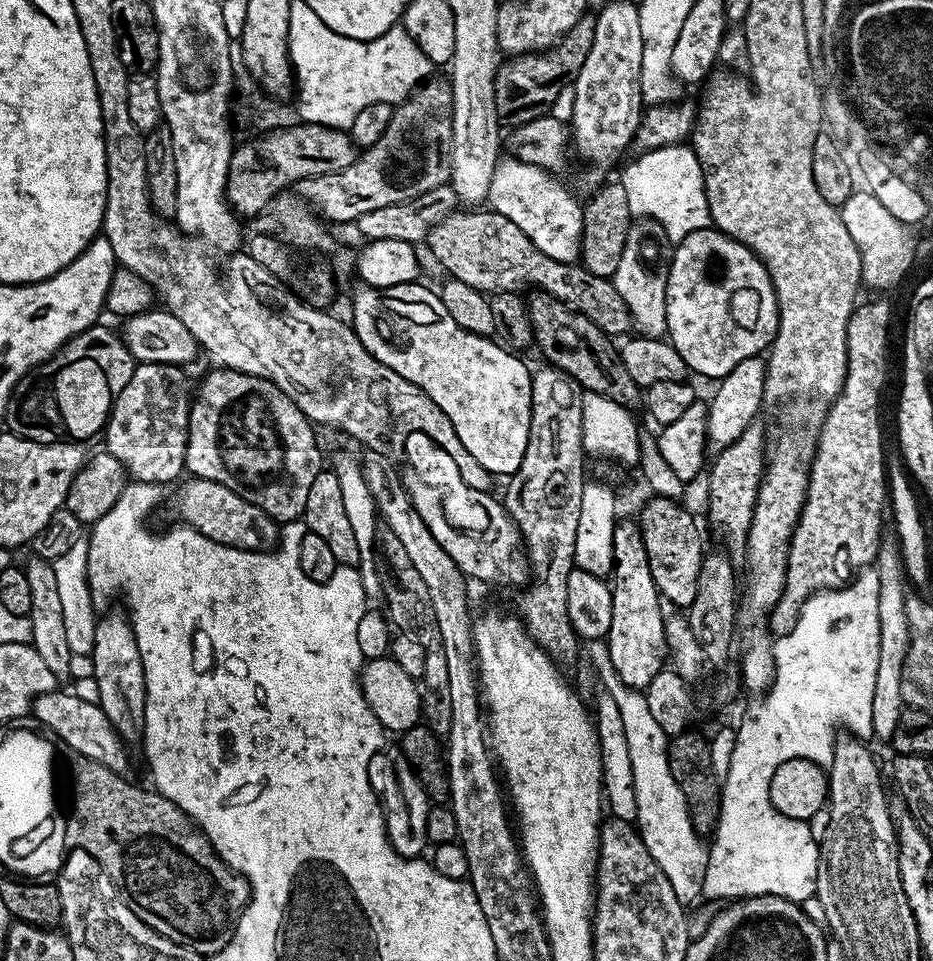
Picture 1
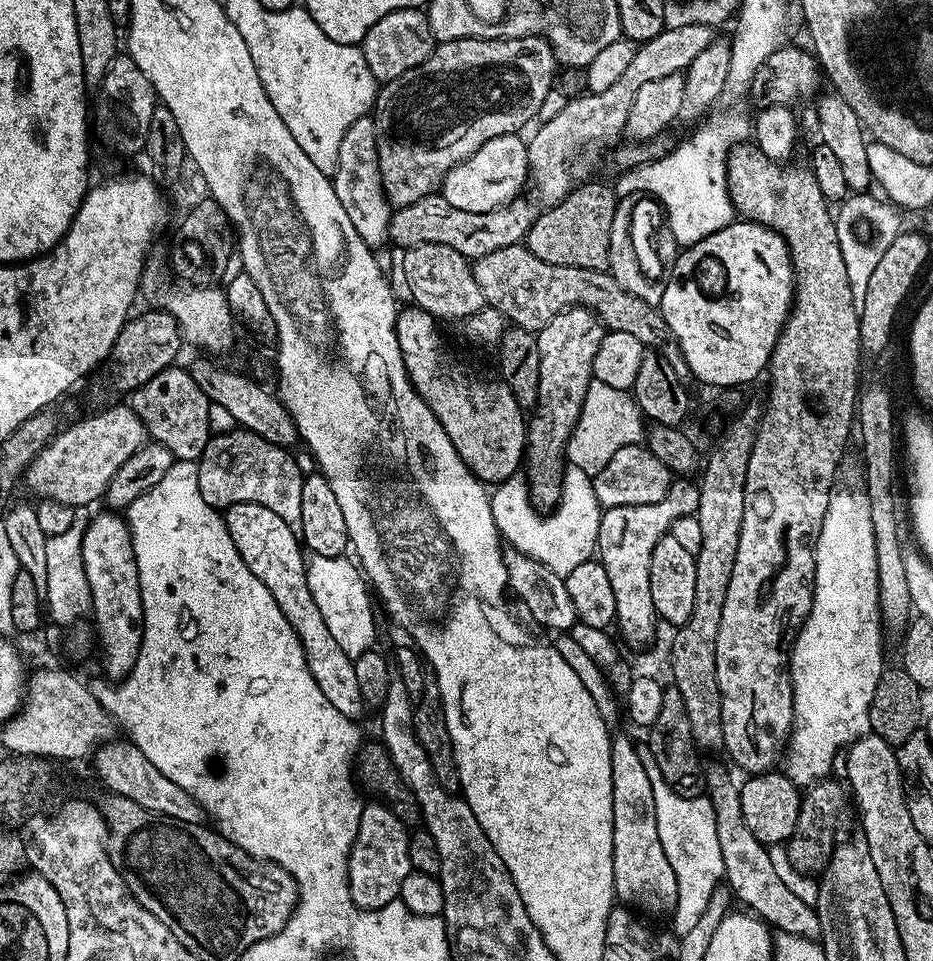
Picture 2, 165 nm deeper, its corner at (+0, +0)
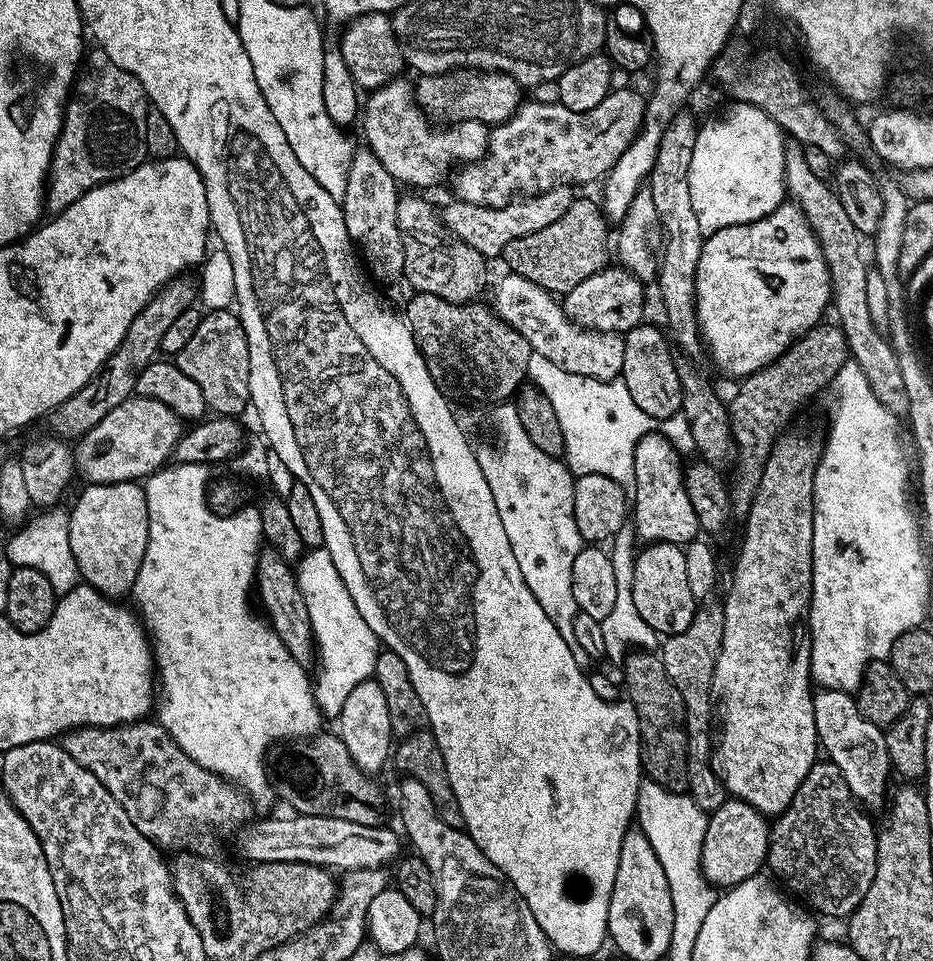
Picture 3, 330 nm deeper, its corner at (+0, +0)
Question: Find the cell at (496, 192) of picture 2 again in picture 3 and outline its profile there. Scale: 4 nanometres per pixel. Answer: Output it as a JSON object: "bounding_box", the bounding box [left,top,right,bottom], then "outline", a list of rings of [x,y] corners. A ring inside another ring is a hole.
{"bounding_box":[360,78,490,188],"outline":[[[404,78],[375,88],[367,96],[369,98],[367,102],[365,99],[360,116],[365,145],[399,185],[430,188],[444,179],[448,171],[451,173],[455,166],[480,160],[487,152],[490,130],[486,124],[462,120],[446,127],[432,128],[433,123],[416,103],[413,85]]]}

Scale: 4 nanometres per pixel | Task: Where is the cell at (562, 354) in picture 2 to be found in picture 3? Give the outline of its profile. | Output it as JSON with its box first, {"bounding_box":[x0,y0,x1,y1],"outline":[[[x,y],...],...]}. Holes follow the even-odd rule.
{"bounding_box":[562,266,646,334],"outline":[[[606,266],[598,274],[590,274],[590,278],[578,282],[574,290],[563,293],[562,303],[568,319],[580,327],[591,328],[593,332],[623,334],[645,319],[644,292],[646,286],[637,276],[619,266]]]}

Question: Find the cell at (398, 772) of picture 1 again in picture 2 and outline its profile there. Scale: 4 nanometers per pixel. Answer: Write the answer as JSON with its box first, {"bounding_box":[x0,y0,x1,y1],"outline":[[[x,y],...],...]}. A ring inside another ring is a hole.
{"bounding_box":[348,800,414,908],"outline":[[[376,800],[370,802],[372,803],[365,803],[361,807],[358,834],[355,836],[354,846],[348,856],[348,885],[352,901],[360,908],[381,908],[399,897],[402,882],[414,869],[408,850],[409,829],[385,803]]]}

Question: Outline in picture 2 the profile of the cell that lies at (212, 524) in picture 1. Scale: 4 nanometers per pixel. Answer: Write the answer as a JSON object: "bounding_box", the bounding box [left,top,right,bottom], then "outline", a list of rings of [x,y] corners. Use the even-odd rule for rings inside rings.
{"bounding_box":[223,502,366,721],"outline":[[[258,502],[231,504],[223,513],[223,517],[224,524],[228,527],[228,537],[234,542],[242,562],[246,562],[250,574],[254,574],[254,578],[258,578],[264,583],[266,590],[270,590],[270,594],[274,594],[274,602],[278,602],[278,610],[282,610],[286,622],[290,622],[290,626],[298,634],[310,674],[314,678],[314,682],[318,682],[318,690],[322,690],[322,694],[326,694],[326,702],[330,702],[330,706],[334,706],[334,710],[338,710],[338,714],[346,714],[346,718],[359,721],[360,715],[366,711],[366,705],[362,691],[358,688],[353,659],[343,652],[341,646],[338,646],[328,633],[326,622],[314,602],[314,594],[310,594],[306,559],[304,560],[306,552],[302,547],[302,540],[297,529],[286,526],[286,522],[282,522],[282,518],[278,518],[278,514],[274,514],[274,510],[266,510],[266,506],[258,506]]]}

